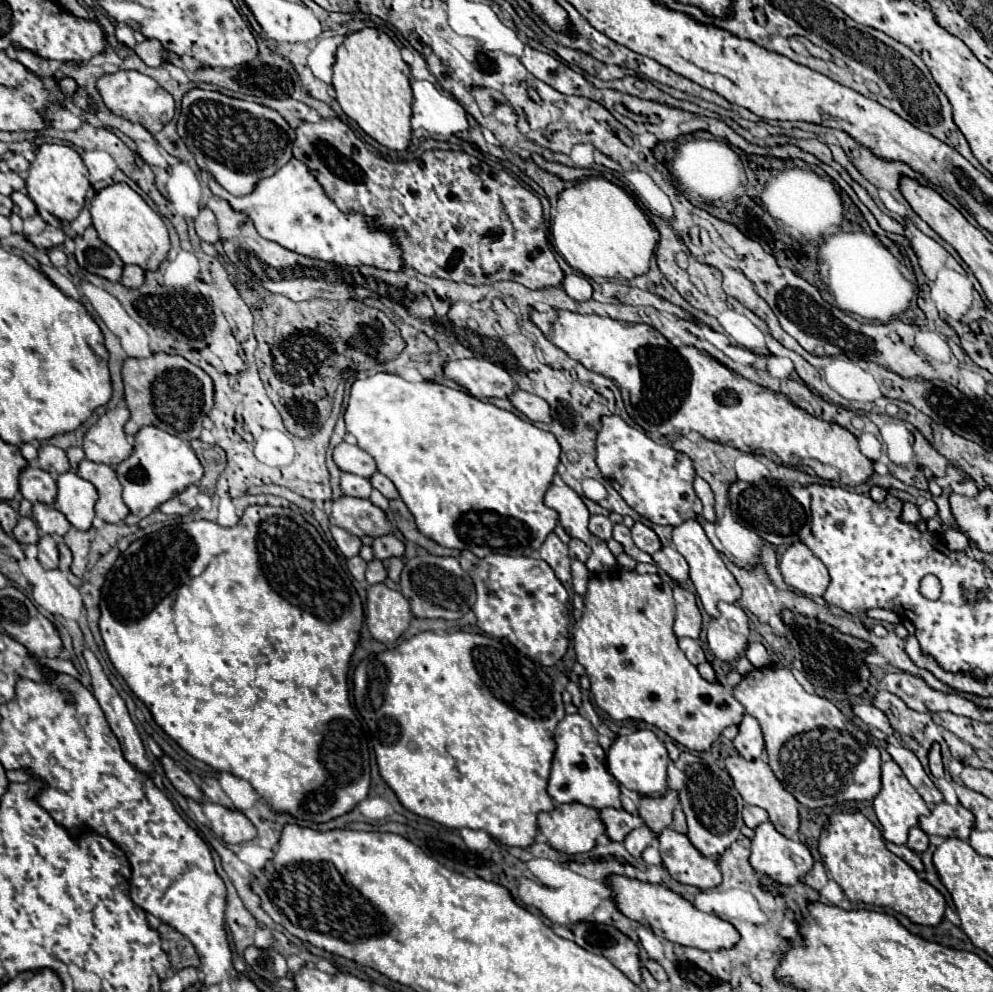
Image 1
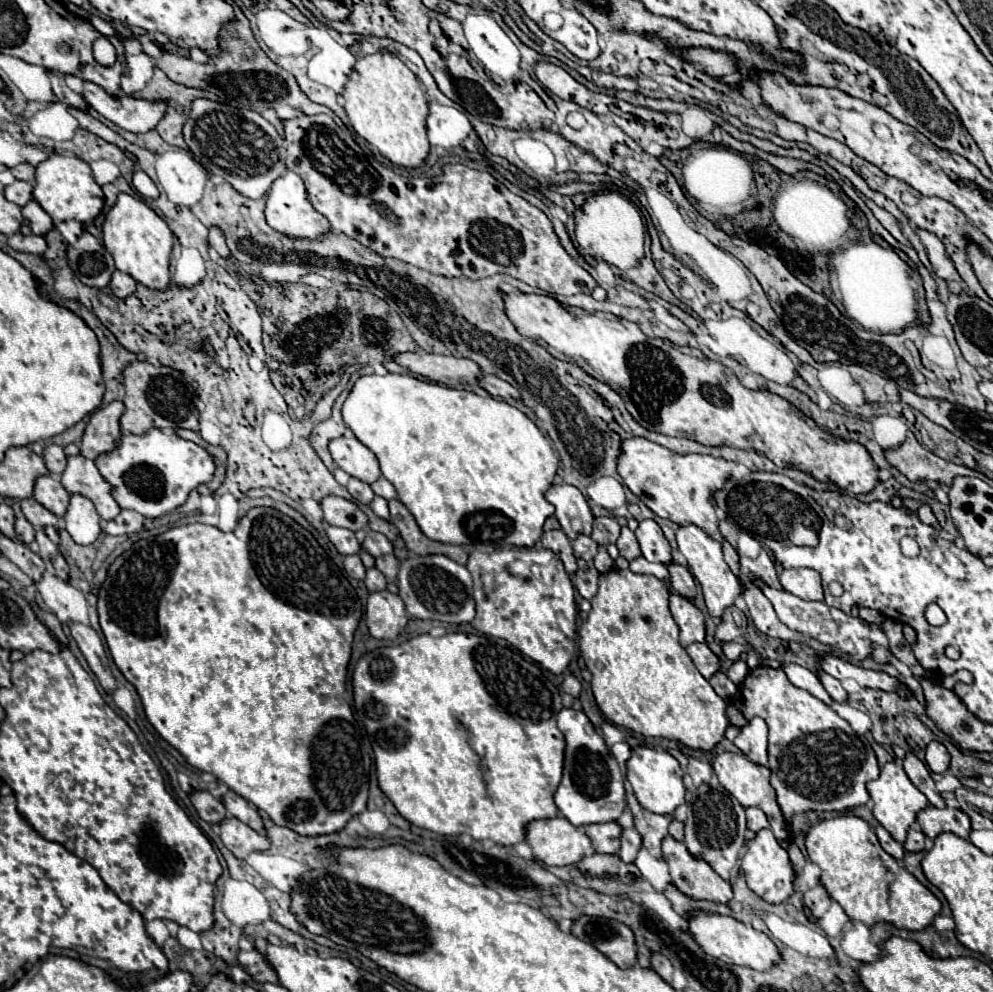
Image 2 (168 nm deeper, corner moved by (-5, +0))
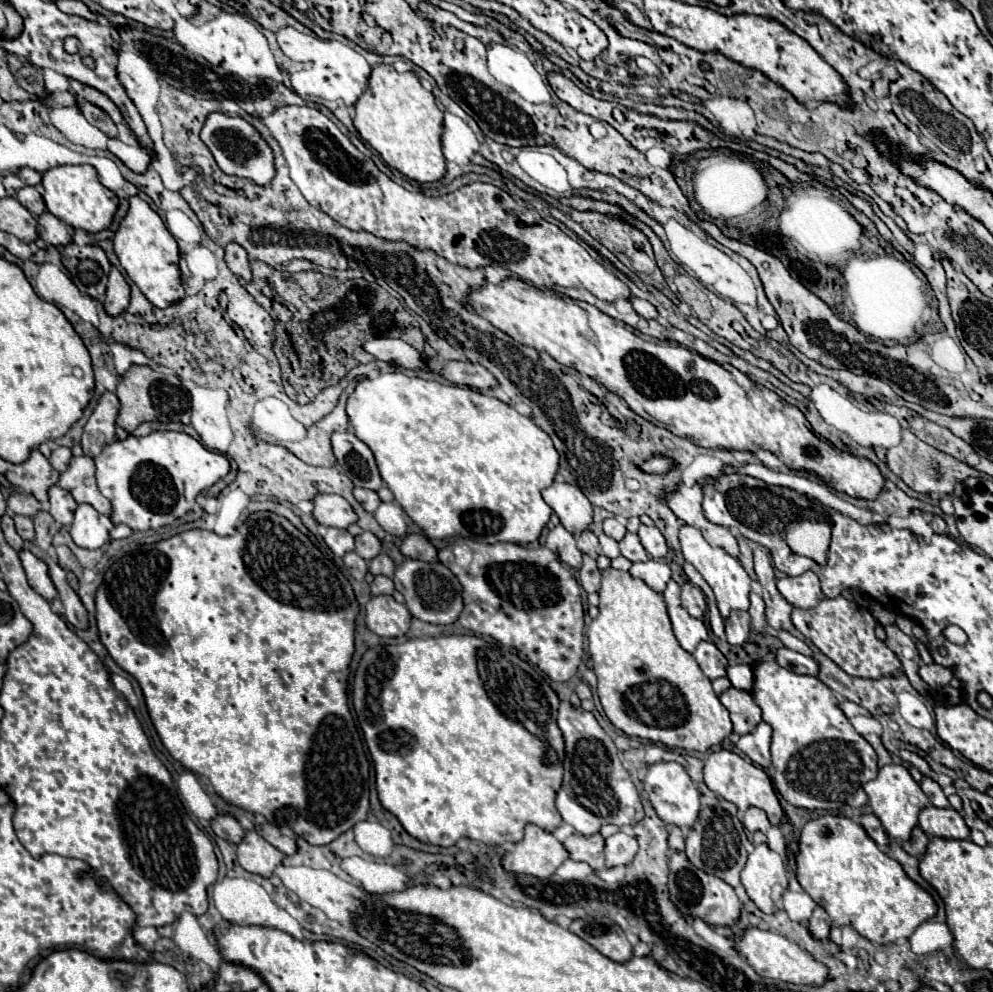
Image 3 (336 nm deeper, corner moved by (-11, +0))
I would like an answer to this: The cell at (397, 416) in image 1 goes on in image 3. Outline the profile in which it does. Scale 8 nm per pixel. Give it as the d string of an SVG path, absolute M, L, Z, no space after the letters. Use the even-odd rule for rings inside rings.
M390 372L390 374L380 374L378 378L370 380L364 378L358 382L356 390L348 396L346 412L350 418L350 424L354 426L356 436L374 452L378 470L382 480L388 484L392 490L396 502L406 510L406 514L424 530L428 538L450 538L450 536L466 536L466 538L476 538L484 542L514 542L514 544L530 544L536 542L542 528L552 516L552 508L542 500L540 492L554 482L554 476L558 472L558 452L550 440L550 436L538 428L532 418L526 418L518 414L512 406L504 404L498 398L484 396L478 390L472 388L462 388L456 384L438 384L430 380L422 380L418 376L406 376L402 372Z

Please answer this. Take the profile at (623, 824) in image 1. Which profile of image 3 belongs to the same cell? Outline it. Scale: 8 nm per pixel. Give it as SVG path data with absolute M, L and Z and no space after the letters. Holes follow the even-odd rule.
M600 832L592 836L572 834L570 838L564 840L564 846L570 852L570 858L582 860L590 864L594 870L604 868L604 838Z

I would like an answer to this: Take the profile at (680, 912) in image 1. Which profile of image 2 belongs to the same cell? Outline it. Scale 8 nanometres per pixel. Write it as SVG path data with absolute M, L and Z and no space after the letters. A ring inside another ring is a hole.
M694 912L694 918L690 918L688 922L690 922L688 932L702 946L702 950L706 954L726 962L726 964L738 964L738 966L746 966L746 968L752 968L752 970L766 972L782 960L778 946L764 932L754 930L750 924L742 924L736 918L720 916L720 914L710 916L710 914L704 914L704 912Z

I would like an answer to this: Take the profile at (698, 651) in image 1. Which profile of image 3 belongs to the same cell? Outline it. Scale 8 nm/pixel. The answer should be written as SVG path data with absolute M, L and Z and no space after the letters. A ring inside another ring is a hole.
M704 640L698 644L698 648L694 650L692 654L698 662L698 666L702 668L702 672L710 678L710 680L716 680L720 676L726 676L726 658L724 654L714 646L712 640Z

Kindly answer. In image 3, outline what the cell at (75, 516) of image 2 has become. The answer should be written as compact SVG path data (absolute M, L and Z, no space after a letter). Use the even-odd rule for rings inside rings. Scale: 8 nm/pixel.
M80 504L76 508L74 522L70 526L70 536L80 548L100 548L108 542L108 532L112 530L112 520L104 518L90 504Z

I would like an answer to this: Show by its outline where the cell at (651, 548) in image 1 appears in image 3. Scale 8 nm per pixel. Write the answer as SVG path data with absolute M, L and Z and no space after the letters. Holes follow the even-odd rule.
M640 524L638 536L640 536L640 542L646 548L650 558L664 558L668 554L670 548L668 548L662 532L656 526L644 526L644 524Z

